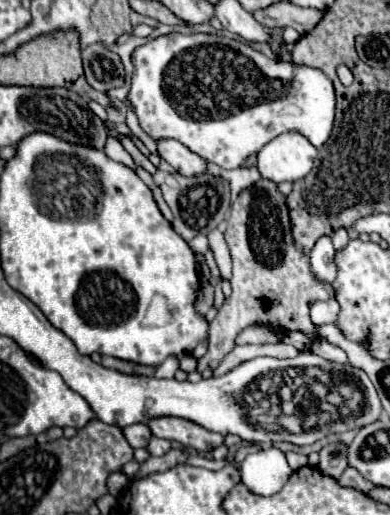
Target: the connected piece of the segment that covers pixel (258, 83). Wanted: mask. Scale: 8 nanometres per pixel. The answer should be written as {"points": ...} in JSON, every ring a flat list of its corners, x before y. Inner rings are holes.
{"points":[[167,34,141,44,131,54,135,74,127,94,127,106,137,114,139,126,155,142,173,138,221,168,239,168,251,154,285,132,299,132,315,148,321,148,333,128,335,90,319,68,273,60,241,40,219,34]]}

